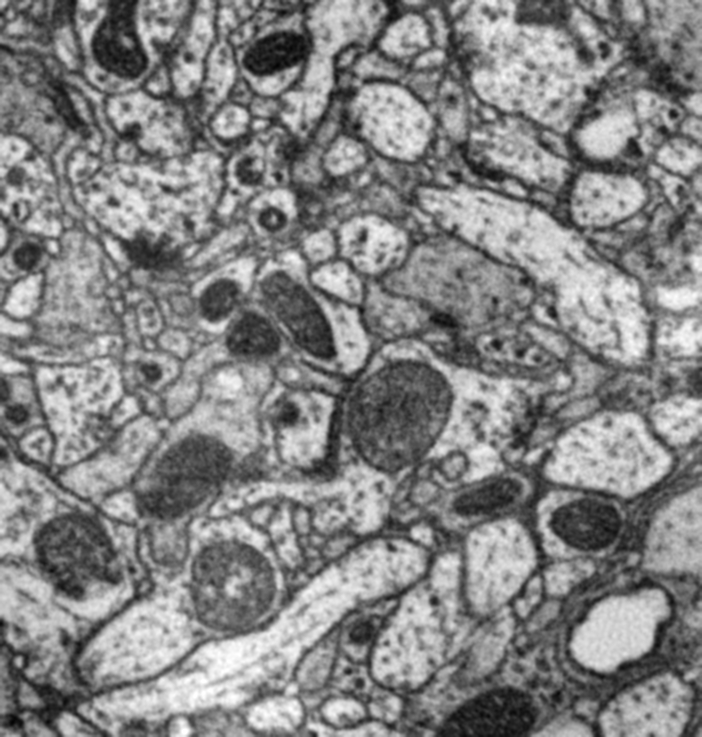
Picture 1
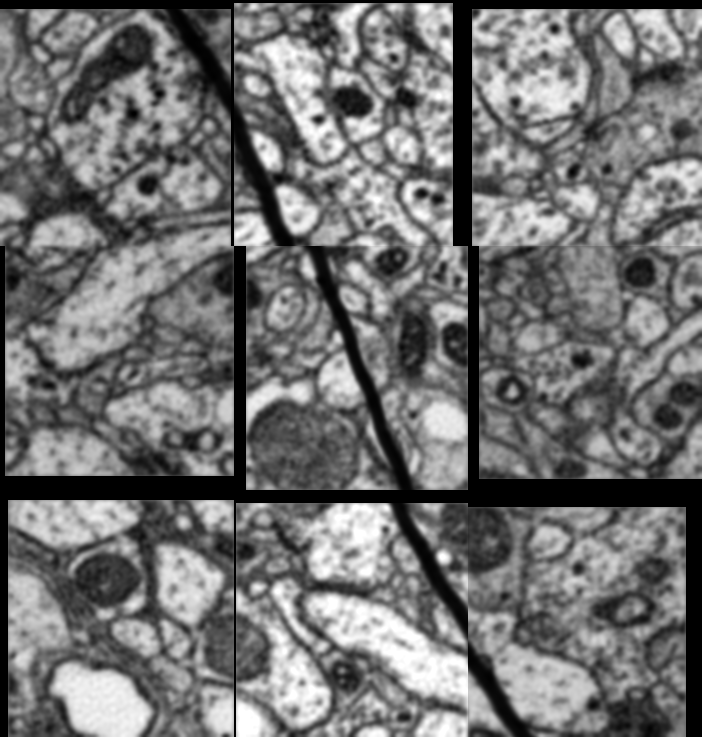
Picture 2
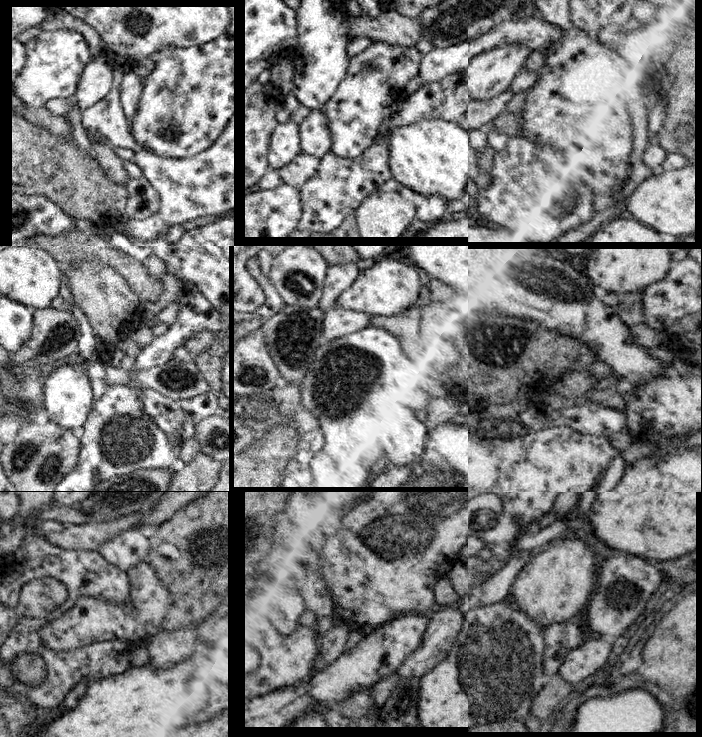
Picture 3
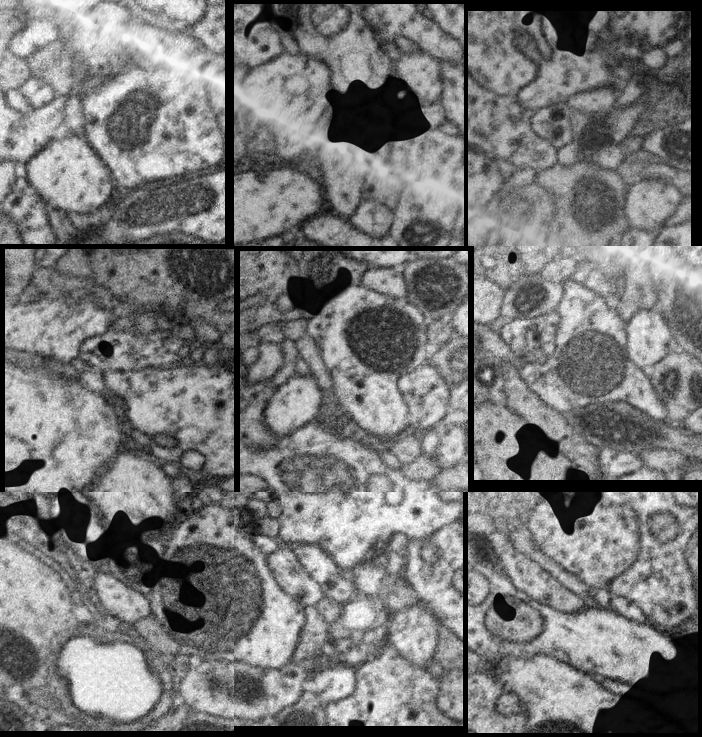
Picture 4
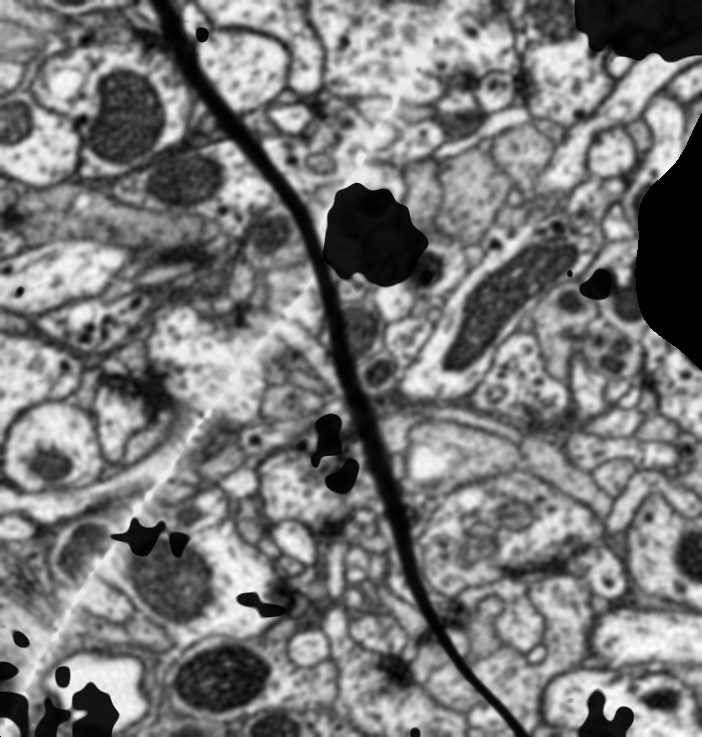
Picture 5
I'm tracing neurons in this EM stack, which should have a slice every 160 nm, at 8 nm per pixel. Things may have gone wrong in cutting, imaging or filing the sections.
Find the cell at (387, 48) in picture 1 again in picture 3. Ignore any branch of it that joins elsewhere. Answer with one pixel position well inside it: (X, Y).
(487, 75)

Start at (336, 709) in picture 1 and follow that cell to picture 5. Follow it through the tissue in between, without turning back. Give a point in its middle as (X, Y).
(311, 648)

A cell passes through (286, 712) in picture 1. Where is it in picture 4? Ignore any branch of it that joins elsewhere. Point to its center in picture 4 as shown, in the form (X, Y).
(414, 632)

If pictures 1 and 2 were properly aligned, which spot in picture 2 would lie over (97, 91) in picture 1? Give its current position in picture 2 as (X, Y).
(552, 125)

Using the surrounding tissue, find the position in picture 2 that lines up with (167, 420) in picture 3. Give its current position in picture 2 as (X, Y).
(547, 374)

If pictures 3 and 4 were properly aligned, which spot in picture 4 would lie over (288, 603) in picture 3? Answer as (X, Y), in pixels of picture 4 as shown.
(427, 532)

